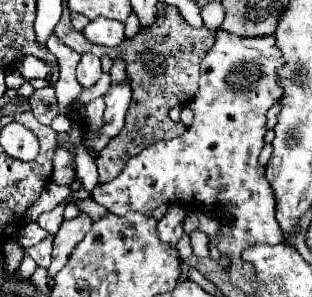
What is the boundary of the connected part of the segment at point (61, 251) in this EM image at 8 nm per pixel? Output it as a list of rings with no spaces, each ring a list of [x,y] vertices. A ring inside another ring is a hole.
[[[80,212],[76,218],[62,222],[58,234],[54,236],[52,264],[48,268],[48,274],[50,276],[54,276],[54,272],[58,272],[66,264],[70,252],[82,240],[82,236],[92,228],[92,224],[94,224],[94,220],[86,212]]]

